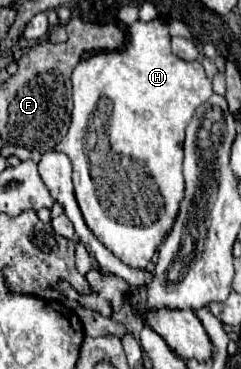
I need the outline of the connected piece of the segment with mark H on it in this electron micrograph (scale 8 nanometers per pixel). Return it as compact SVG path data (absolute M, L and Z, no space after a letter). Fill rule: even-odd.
M153 20L153 22L135 22L129 26L129 42L127 46L123 46L121 50L111 50L111 52L99 52L87 60L81 60L77 64L77 68L71 74L71 94L73 94L73 114L71 114L71 124L69 124L69 132L67 136L63 136L63 140L55 146L57 152L63 152L71 158L73 162L73 184L75 184L75 196L79 200L79 208L83 212L83 218L89 226L89 230L99 238L99 242L111 250L123 264L127 264L131 268L146 269L147 264L151 262L155 250L159 248L159 244L163 242L163 238L169 234L171 226L175 224L175 218L179 214L179 202L183 200L183 190L185 190L185 180L183 180L183 140L185 140L185 128L191 122L195 110L207 102L207 98L213 94L211 90L211 80L207 78L201 62L183 62L181 58L177 58L171 52L169 46L169 30L167 24L161 20Z

